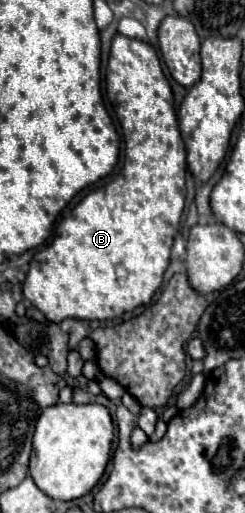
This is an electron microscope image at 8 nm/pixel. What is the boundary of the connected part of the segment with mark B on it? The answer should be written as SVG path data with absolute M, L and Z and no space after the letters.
M117 34L113 38L113 44L111 44L111 56L109 56L109 66L107 66L105 80L107 80L107 98L111 100L111 104L115 108L115 114L117 114L117 118L121 122L123 136L125 136L125 164L123 164L123 174L120 173L119 176L107 185L89 193L75 207L73 214L69 218L63 218L59 222L57 234L55 234L53 242L45 250L41 250L41 252L37 252L33 256L31 268L29 268L27 278L23 282L23 296L33 306L37 306L47 316L47 320L51 320L55 324L59 324L65 318L79 318L79 320L111 320L111 318L121 318L125 312L133 312L137 306L147 304L153 298L155 290L163 282L163 274L165 274L165 270L169 266L171 244L173 244L173 238L175 238L175 234L179 230L179 220L181 220L181 214L183 214L183 204L185 204L185 144L178 126L171 86L169 86L169 82L167 82L167 78L165 78L165 74L161 70L161 62L157 58L155 48L149 42L133 40L133 38L127 38L123 34Z

